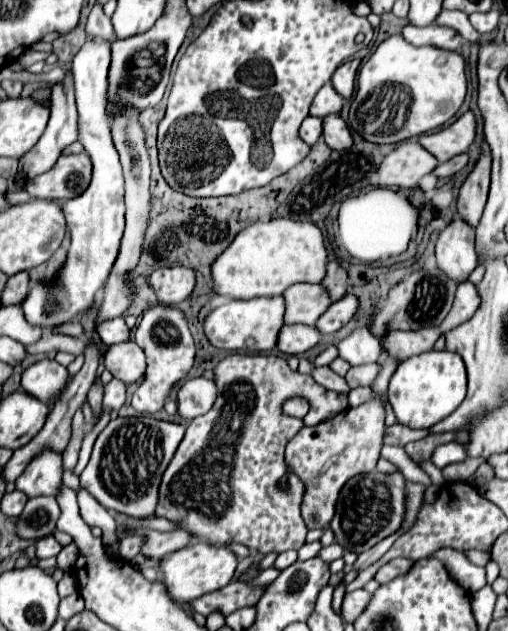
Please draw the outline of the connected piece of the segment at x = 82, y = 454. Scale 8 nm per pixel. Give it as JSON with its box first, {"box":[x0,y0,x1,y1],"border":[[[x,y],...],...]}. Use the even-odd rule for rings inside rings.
{"box":[73,409,110,476],"border":[[[106,409],[103,410],[104,413],[99,422],[94,426],[94,428],[89,433],[85,435],[82,441],[82,446],[79,451],[79,460],[77,465],[73,469],[74,473],[78,476],[80,476],[80,474],[82,473],[90,459],[92,448],[97,436],[110,421],[110,411]]]}

